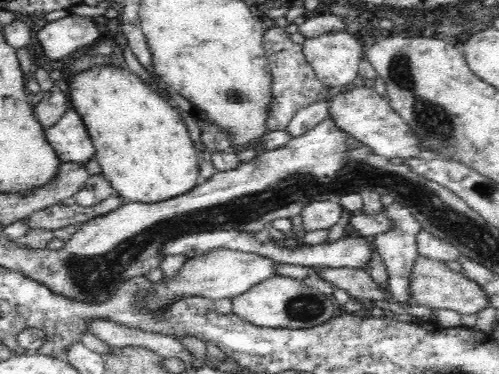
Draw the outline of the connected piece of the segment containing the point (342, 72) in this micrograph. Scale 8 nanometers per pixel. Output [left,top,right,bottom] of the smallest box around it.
[301,29,364,88]

